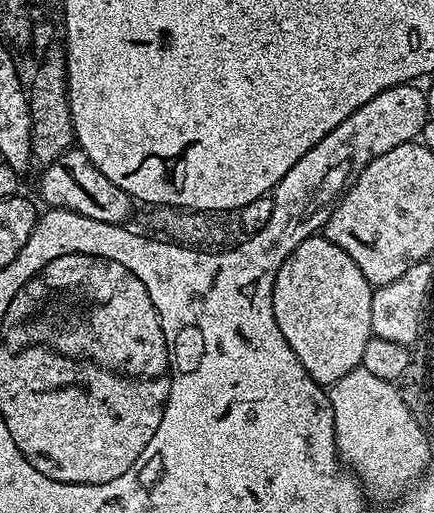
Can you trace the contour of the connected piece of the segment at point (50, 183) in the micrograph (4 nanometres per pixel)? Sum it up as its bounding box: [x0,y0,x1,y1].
[39,151,133,225]

